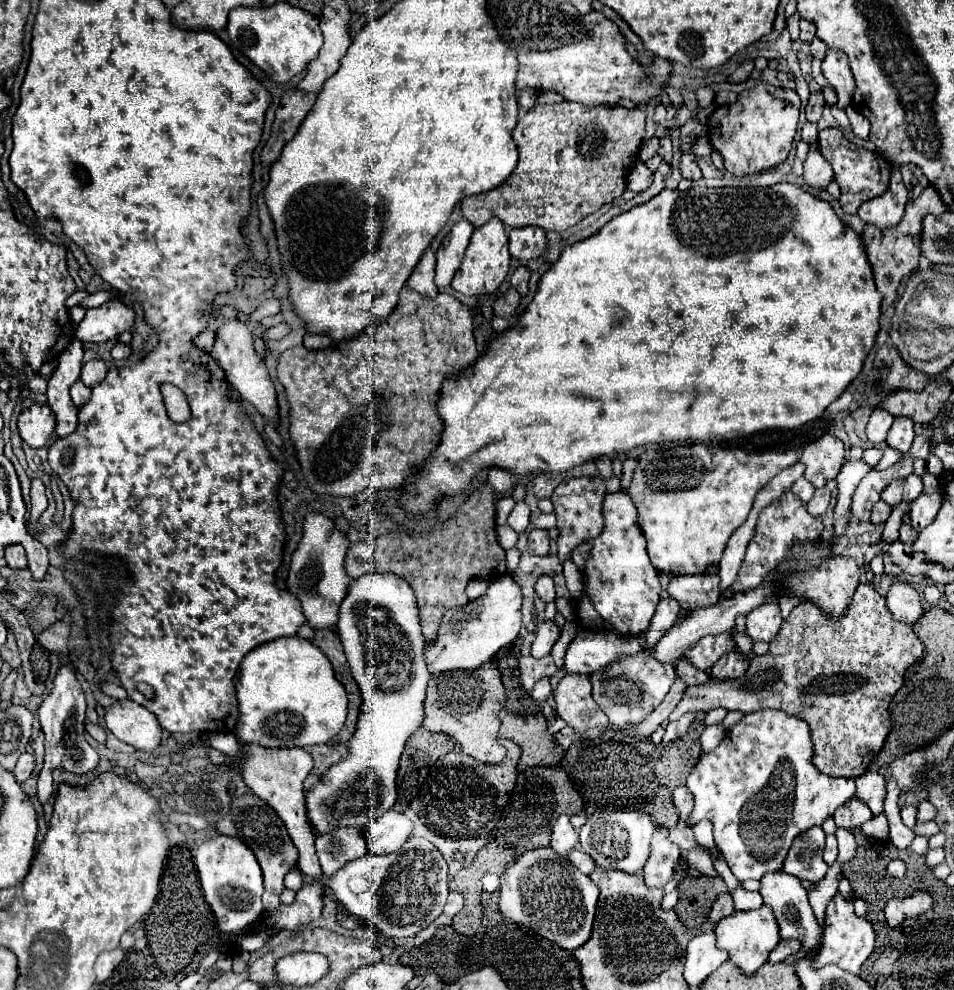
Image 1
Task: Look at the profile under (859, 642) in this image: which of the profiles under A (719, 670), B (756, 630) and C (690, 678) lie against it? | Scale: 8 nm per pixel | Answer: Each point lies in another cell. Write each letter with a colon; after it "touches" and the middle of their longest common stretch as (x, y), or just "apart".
A: touches (732, 679)
B: touches (778, 632)
C: touches (699, 684)

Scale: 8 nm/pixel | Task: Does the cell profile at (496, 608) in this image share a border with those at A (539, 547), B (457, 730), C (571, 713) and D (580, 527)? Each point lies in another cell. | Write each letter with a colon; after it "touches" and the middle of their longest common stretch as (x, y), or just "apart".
A: apart
B: touches (462, 669)
C: apart
D: apart

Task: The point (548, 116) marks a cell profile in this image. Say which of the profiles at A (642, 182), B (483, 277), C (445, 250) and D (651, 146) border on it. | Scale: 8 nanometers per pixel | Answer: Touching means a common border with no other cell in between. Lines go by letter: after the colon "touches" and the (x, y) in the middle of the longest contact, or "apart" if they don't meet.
A: touches (627, 172)
B: touches (491, 219)
C: touches (469, 221)
D: touches (639, 148)

